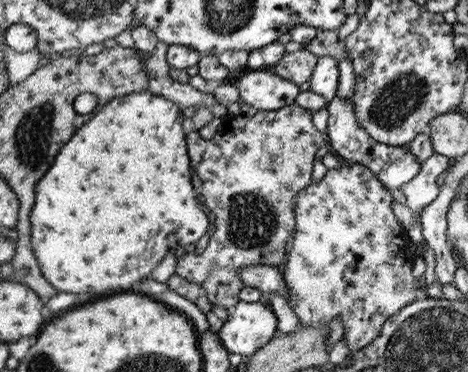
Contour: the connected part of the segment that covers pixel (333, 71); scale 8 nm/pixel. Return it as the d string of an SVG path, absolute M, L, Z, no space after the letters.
M329 55L318 57L317 65L312 71L309 83L309 90L321 94L329 104L337 96L339 85L339 64L337 60Z

